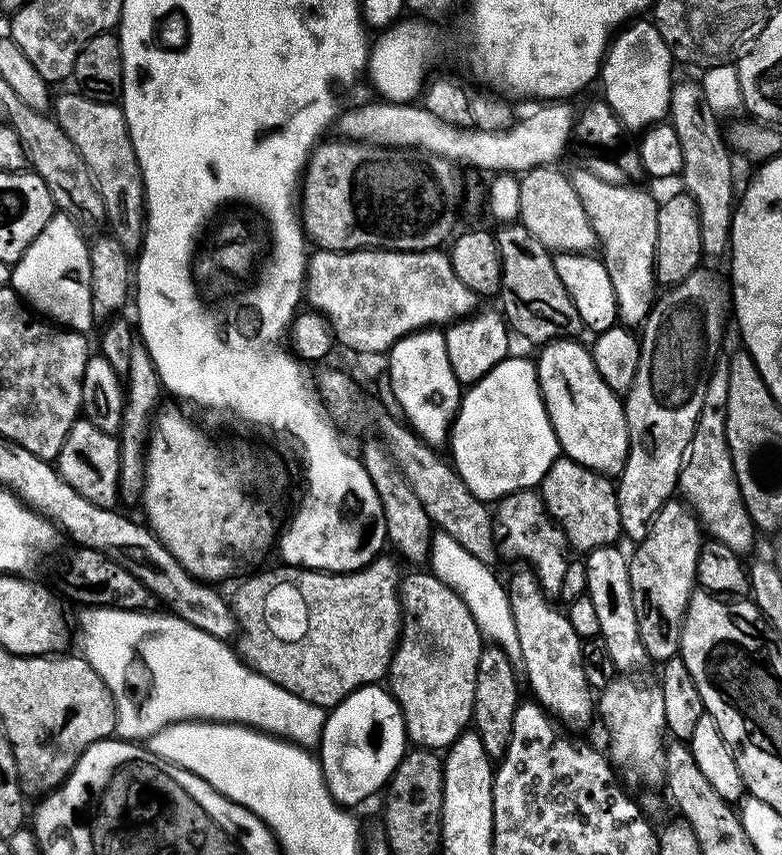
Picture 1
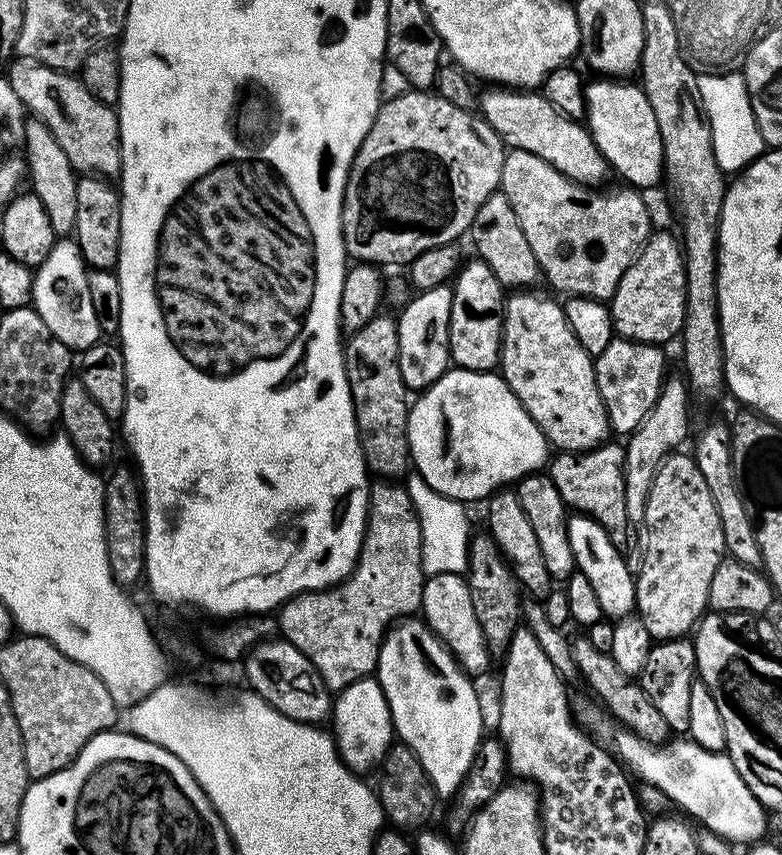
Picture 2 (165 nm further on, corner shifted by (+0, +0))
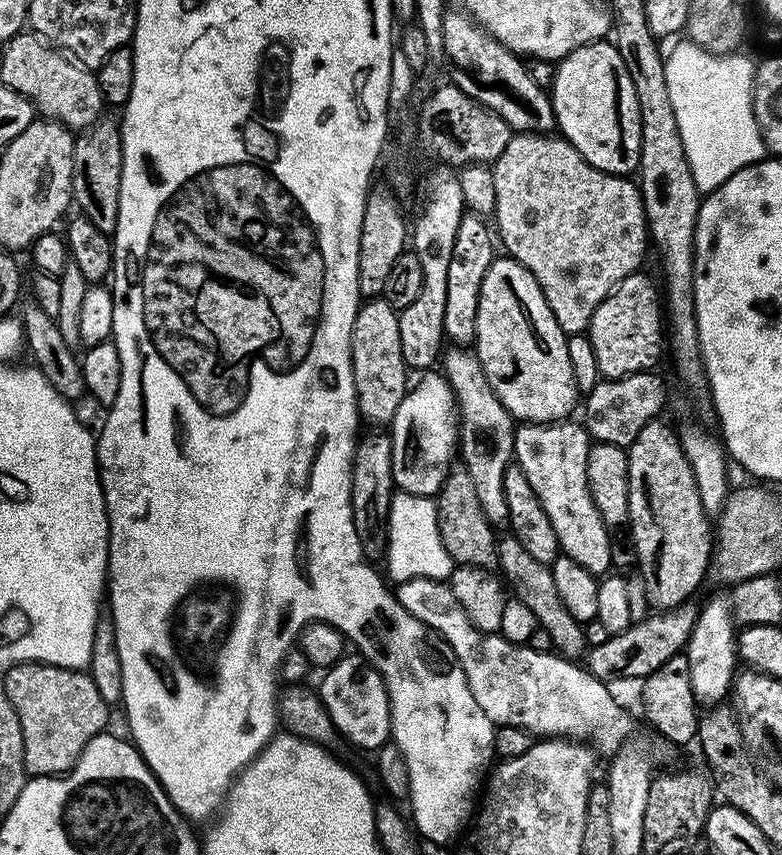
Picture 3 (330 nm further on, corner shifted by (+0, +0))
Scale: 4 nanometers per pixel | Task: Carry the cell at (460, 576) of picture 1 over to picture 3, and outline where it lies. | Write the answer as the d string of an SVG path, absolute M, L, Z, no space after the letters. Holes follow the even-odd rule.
M397 491L388 513L387 530L388 572L395 583L399 584L416 577L447 581L455 573L456 563L442 542L437 503L431 497Z

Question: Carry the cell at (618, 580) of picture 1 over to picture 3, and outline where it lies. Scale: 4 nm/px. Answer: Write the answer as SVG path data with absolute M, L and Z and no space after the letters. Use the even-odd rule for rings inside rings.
M527 422L521 423L519 427L515 429L516 433L516 451L514 453L515 463L522 470L522 474L526 474L526 482L530 482L530 486L534 490L534 494L537 498L540 499L540 506L543 508L544 513L548 515L548 522L552 525L554 534L556 535L556 542L559 548L559 551L563 555L569 556L574 562L578 562L586 570L590 570L592 575L600 578L609 571L608 568L612 564L612 540L608 535L610 535L610 529L607 524L605 524L604 519L598 514L598 510L594 506L592 501L592 495L588 492L588 479L586 478L586 462L588 461L588 450L590 447L590 437L584 427L583 423L576 422L553 422L550 424L530 424Z

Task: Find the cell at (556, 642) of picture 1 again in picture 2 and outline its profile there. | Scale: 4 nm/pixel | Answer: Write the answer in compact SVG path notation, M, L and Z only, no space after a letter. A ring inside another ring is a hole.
M500 490L487 501L487 531L496 543L511 572L519 581L519 587L532 598L547 598L554 590L554 577L544 561L546 553L540 548L534 521L524 509L524 501L512 490Z

